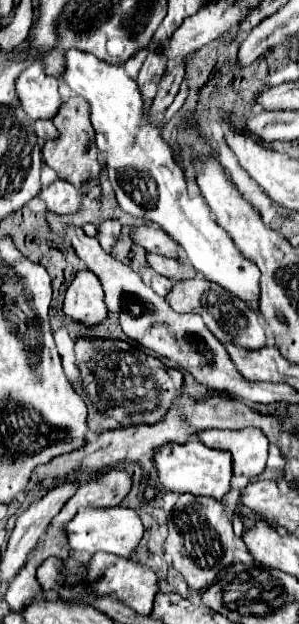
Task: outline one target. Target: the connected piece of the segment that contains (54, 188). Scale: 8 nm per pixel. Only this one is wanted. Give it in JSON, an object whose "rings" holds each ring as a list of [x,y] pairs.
{"rings":[[[57,179],[53,185],[49,185],[39,195],[43,195],[43,201],[47,203],[47,209],[51,213],[71,215],[71,213],[77,213],[81,209],[83,197],[85,197],[85,189]]]}

